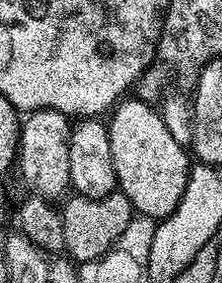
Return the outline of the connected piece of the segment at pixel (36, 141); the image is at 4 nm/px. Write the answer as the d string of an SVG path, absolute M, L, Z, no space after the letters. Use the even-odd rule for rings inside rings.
M33 109L20 126L18 170L33 194L49 199L63 198L70 186L70 131L72 121L53 109ZM64 193L64 194L63 194Z

